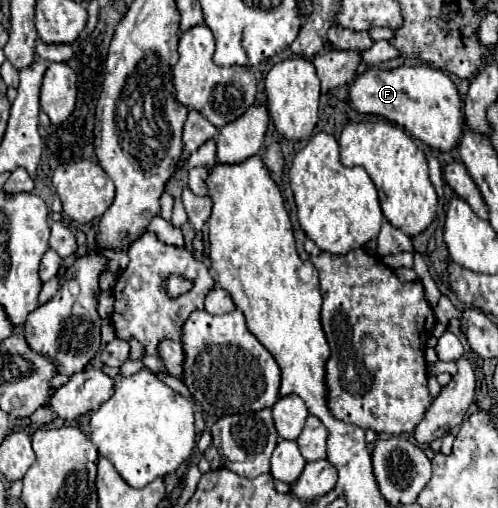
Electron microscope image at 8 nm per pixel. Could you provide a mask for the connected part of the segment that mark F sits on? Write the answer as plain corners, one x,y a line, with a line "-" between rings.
426,65
398,67
392,71
368,69
352,83
350,105
358,113
386,117
388,121
404,127
428,147
440,151
452,151
458,147
464,133
462,101
454,81
444,71

